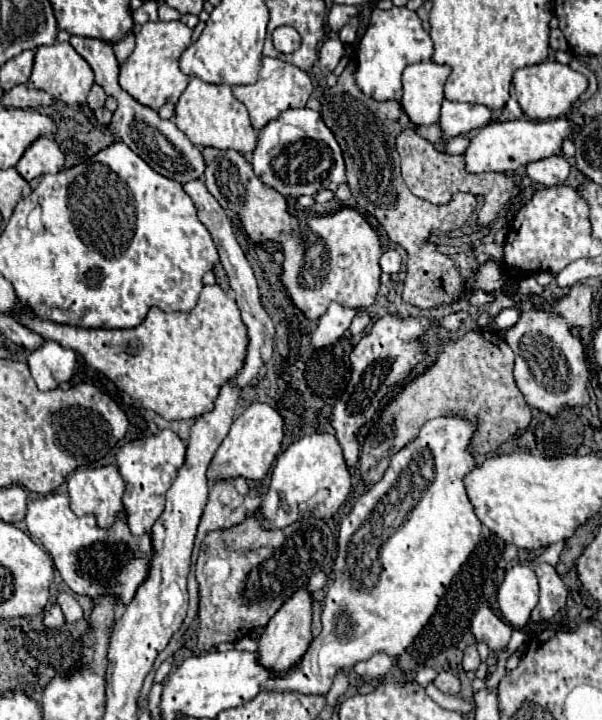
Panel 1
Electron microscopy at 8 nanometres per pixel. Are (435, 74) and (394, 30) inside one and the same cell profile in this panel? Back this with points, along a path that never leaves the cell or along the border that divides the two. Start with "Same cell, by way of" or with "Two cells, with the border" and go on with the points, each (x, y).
Two cells, with the border (400, 102), (403, 94), (403, 71), (413, 63), (432, 60)

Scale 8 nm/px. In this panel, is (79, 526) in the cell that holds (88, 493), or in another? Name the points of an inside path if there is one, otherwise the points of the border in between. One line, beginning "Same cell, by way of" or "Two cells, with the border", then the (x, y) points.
Two cells, with the border (66, 490), (70, 497), (71, 509), (76, 514), (95, 515), (99, 527), (110, 527), (114, 523), (116, 514), (124, 508)

